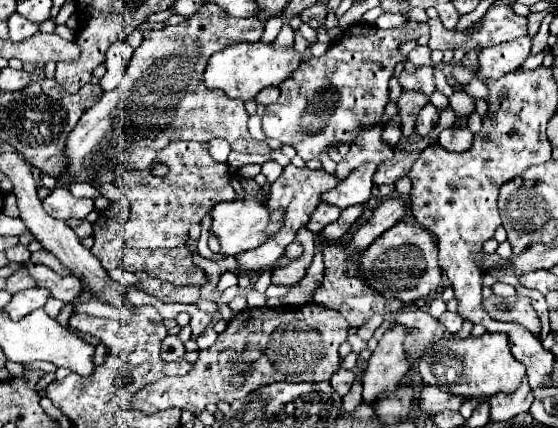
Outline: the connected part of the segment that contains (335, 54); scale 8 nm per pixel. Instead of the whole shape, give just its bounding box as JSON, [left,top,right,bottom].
[262,21,428,161]

